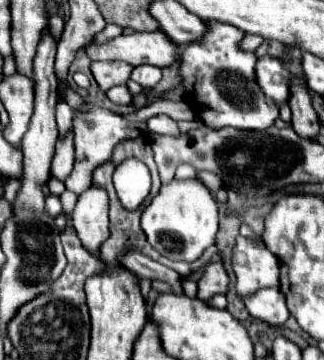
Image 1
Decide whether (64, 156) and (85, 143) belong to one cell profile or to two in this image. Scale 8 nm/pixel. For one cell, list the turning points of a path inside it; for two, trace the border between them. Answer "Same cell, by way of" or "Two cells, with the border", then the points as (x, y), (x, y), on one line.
Two cells, with the border (64, 181), (72, 173), (73, 165), (75, 162), (75, 134), (72, 130)

